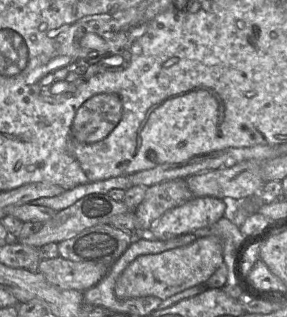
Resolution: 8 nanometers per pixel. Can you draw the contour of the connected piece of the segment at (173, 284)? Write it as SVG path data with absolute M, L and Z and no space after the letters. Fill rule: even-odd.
M216 236L200 237L187 246L137 257L116 280L114 293L119 299L155 296L163 301L206 282L223 263L222 240Z

